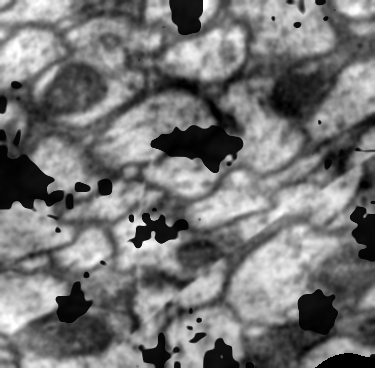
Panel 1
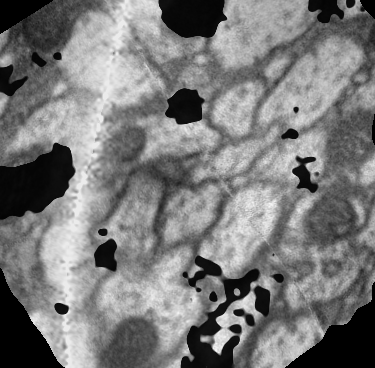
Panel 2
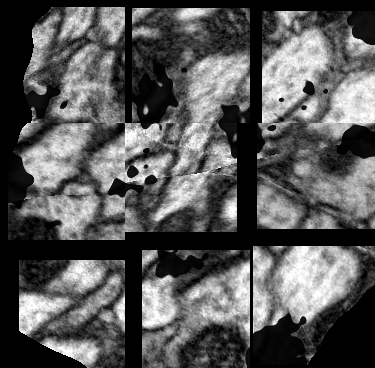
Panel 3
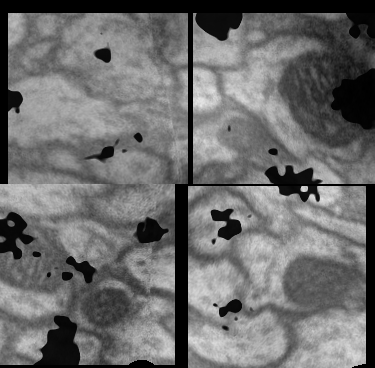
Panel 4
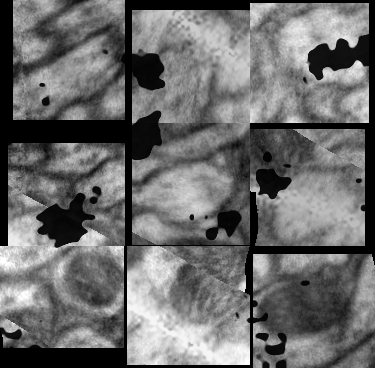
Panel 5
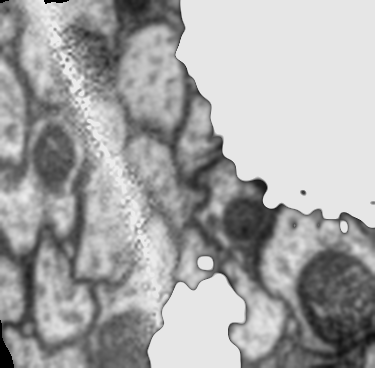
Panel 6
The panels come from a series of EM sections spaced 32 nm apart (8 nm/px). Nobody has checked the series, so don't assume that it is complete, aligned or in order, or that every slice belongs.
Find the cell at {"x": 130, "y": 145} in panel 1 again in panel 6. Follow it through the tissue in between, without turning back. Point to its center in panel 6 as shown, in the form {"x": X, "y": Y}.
{"x": 110, "y": 203}

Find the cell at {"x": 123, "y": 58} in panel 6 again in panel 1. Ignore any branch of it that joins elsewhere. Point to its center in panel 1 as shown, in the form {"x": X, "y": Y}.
{"x": 14, "y": 233}

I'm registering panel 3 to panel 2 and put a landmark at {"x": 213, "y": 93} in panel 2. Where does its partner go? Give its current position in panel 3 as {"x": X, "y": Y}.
{"x": 286, "y": 136}

